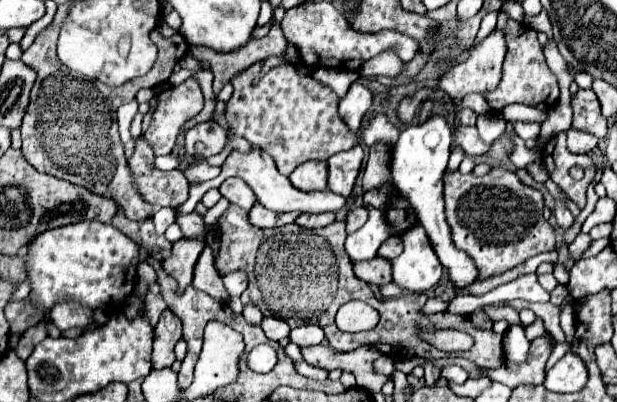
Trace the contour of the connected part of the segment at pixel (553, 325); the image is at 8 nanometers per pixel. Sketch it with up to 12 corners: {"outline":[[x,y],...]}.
{"outline":[[508,302],[517,312],[531,309],[558,343],[566,336],[560,327],[560,307],[548,303]]}

